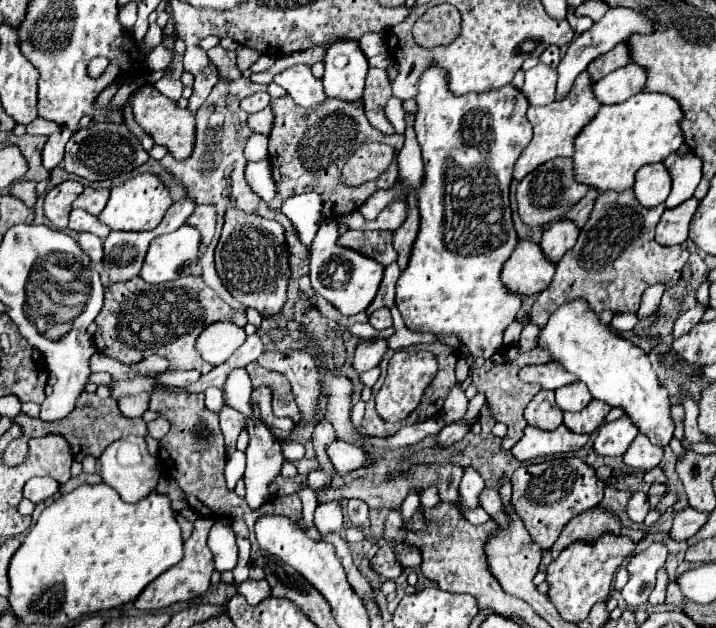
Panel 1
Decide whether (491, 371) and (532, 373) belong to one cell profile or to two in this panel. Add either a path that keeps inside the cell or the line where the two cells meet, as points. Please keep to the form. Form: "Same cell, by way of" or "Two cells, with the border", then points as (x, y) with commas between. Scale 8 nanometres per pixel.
Two cells, with the border (542, 389), (539, 384), (522, 382), (519, 379), (518, 372), (520, 368), (527, 365), (543, 364), (552, 360)

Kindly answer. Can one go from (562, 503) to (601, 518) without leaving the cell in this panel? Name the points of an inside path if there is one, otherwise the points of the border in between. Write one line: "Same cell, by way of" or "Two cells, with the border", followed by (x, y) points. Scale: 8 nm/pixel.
Two cells, with the border (549, 552), (550, 548), (559, 538), (563, 527), (573, 517), (578, 516), (579, 513), (587, 512), (596, 506), (600, 506)

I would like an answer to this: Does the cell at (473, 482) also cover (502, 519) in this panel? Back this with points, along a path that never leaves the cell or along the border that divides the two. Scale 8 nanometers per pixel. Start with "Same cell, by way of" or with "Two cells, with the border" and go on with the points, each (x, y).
Two cells, with the border (480, 506), (480, 497), (481, 493), (483, 493), (483, 490), (485, 489), (485, 481)

